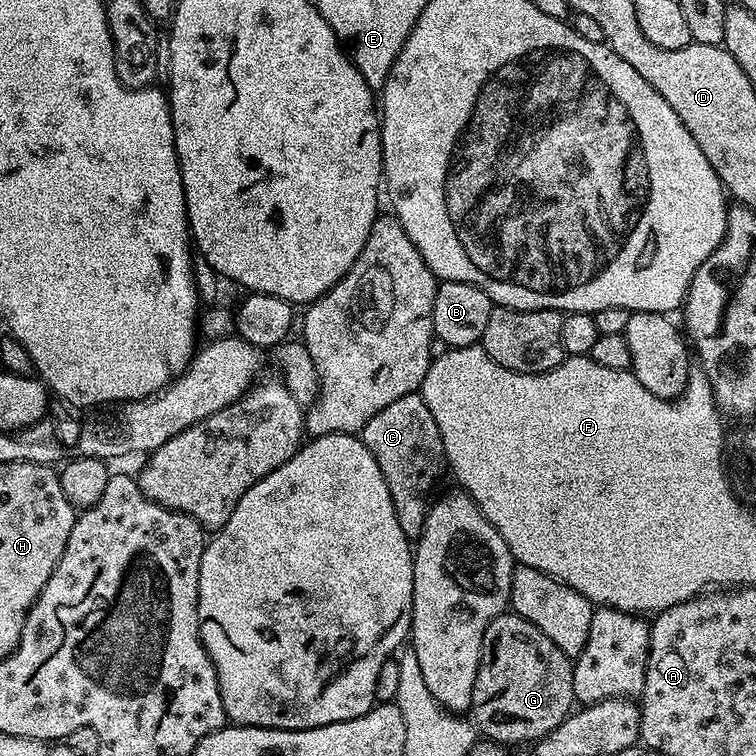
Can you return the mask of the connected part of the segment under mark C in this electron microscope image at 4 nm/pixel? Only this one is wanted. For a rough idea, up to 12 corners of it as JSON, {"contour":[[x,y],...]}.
{"contour":[[419,391],[366,422],[398,526],[419,537],[446,472]]}

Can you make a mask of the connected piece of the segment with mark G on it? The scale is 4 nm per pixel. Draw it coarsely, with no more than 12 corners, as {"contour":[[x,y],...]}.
{"contour":[[508,610],[484,631],[479,735],[528,746],[577,703],[573,661]]}

